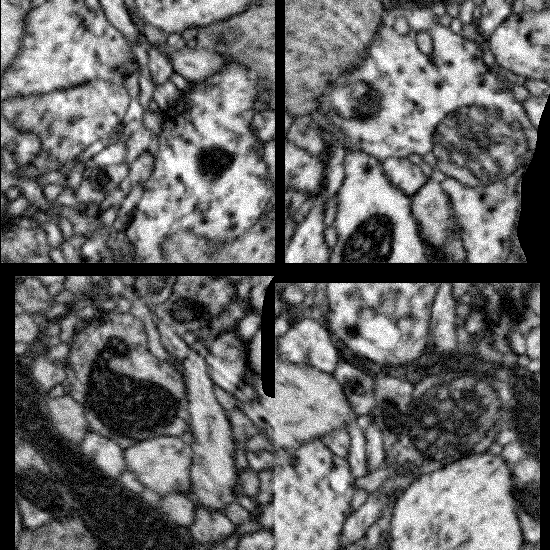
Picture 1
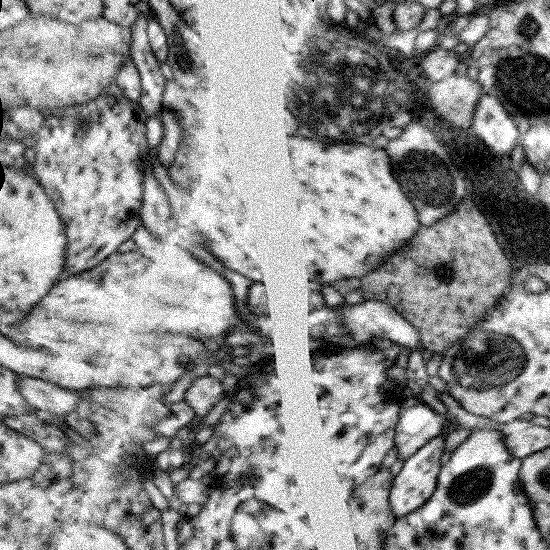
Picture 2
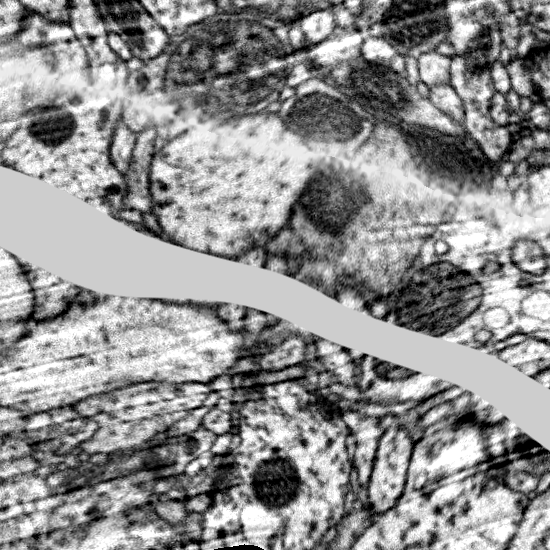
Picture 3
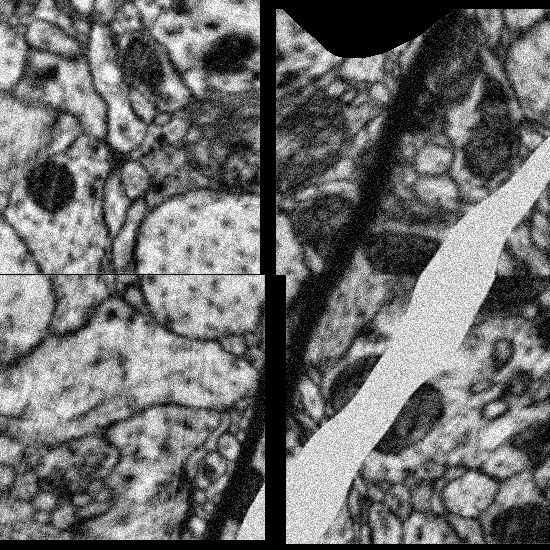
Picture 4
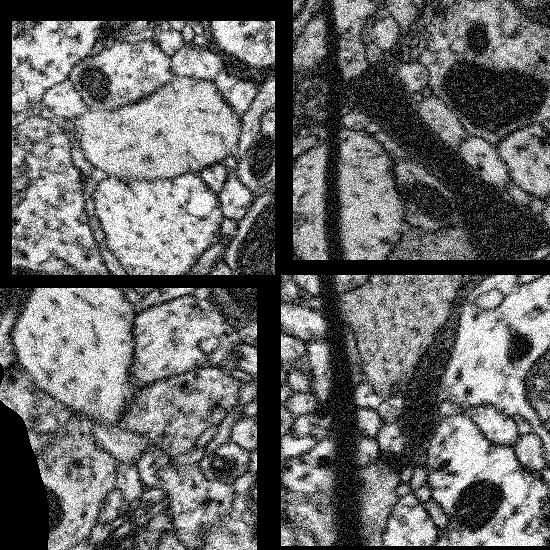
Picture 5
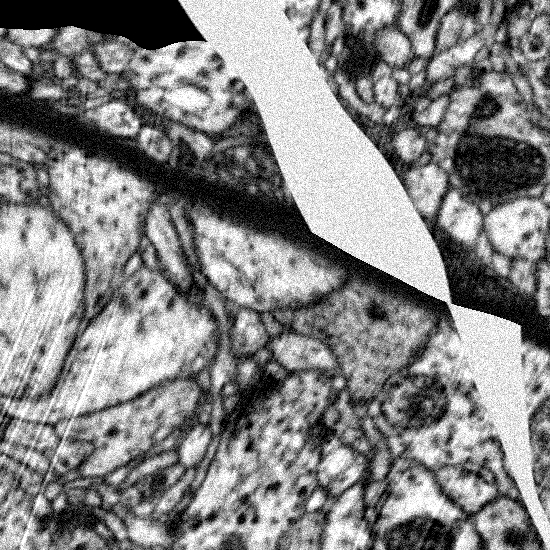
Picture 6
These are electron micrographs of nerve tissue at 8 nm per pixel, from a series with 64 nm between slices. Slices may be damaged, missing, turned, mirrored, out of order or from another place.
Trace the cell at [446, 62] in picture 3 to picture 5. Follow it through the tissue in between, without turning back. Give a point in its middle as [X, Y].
[530, 157]

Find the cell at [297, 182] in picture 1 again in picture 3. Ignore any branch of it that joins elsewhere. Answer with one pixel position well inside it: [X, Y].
[368, 437]

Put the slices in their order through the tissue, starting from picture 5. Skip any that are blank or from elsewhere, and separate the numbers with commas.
5, 1, 6, 2, 3, 4

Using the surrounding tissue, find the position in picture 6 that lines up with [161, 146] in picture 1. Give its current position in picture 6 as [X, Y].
[222, 437]

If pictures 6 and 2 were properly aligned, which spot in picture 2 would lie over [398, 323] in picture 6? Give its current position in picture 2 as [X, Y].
[468, 285]

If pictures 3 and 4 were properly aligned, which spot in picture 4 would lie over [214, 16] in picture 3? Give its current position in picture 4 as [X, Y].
[291, 97]

